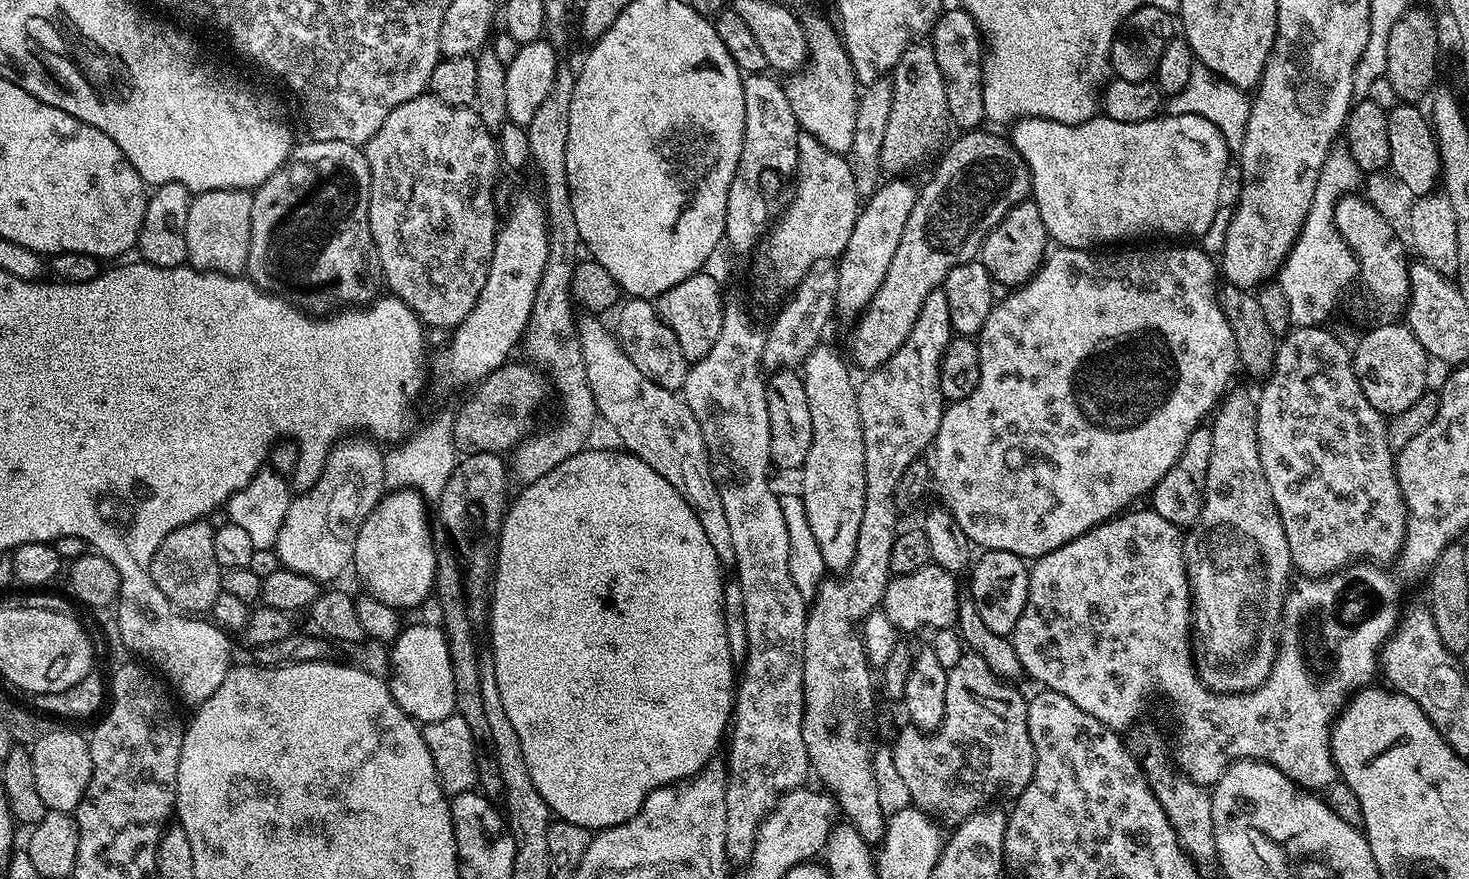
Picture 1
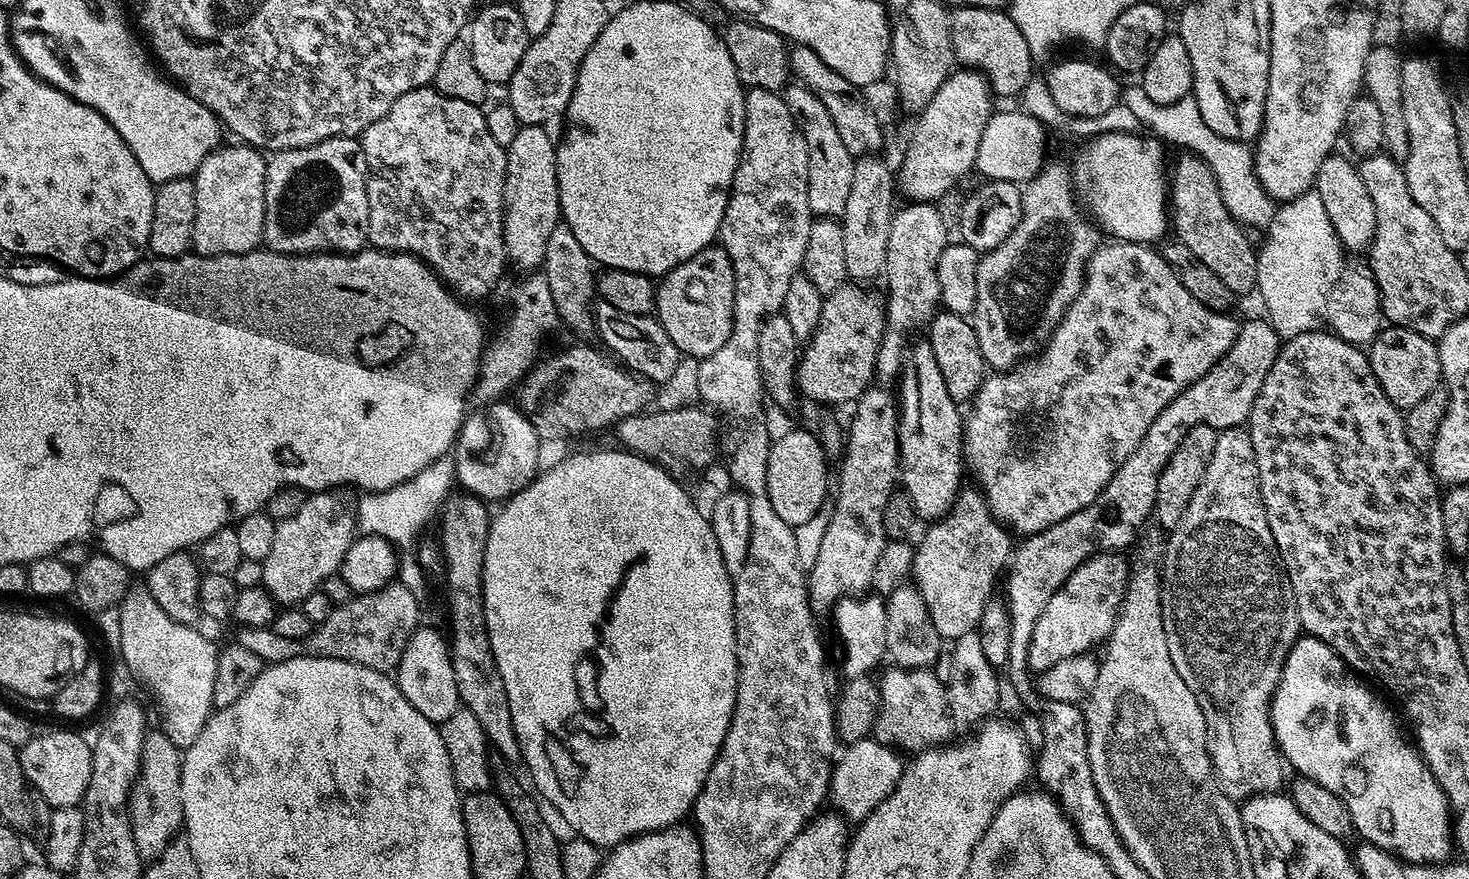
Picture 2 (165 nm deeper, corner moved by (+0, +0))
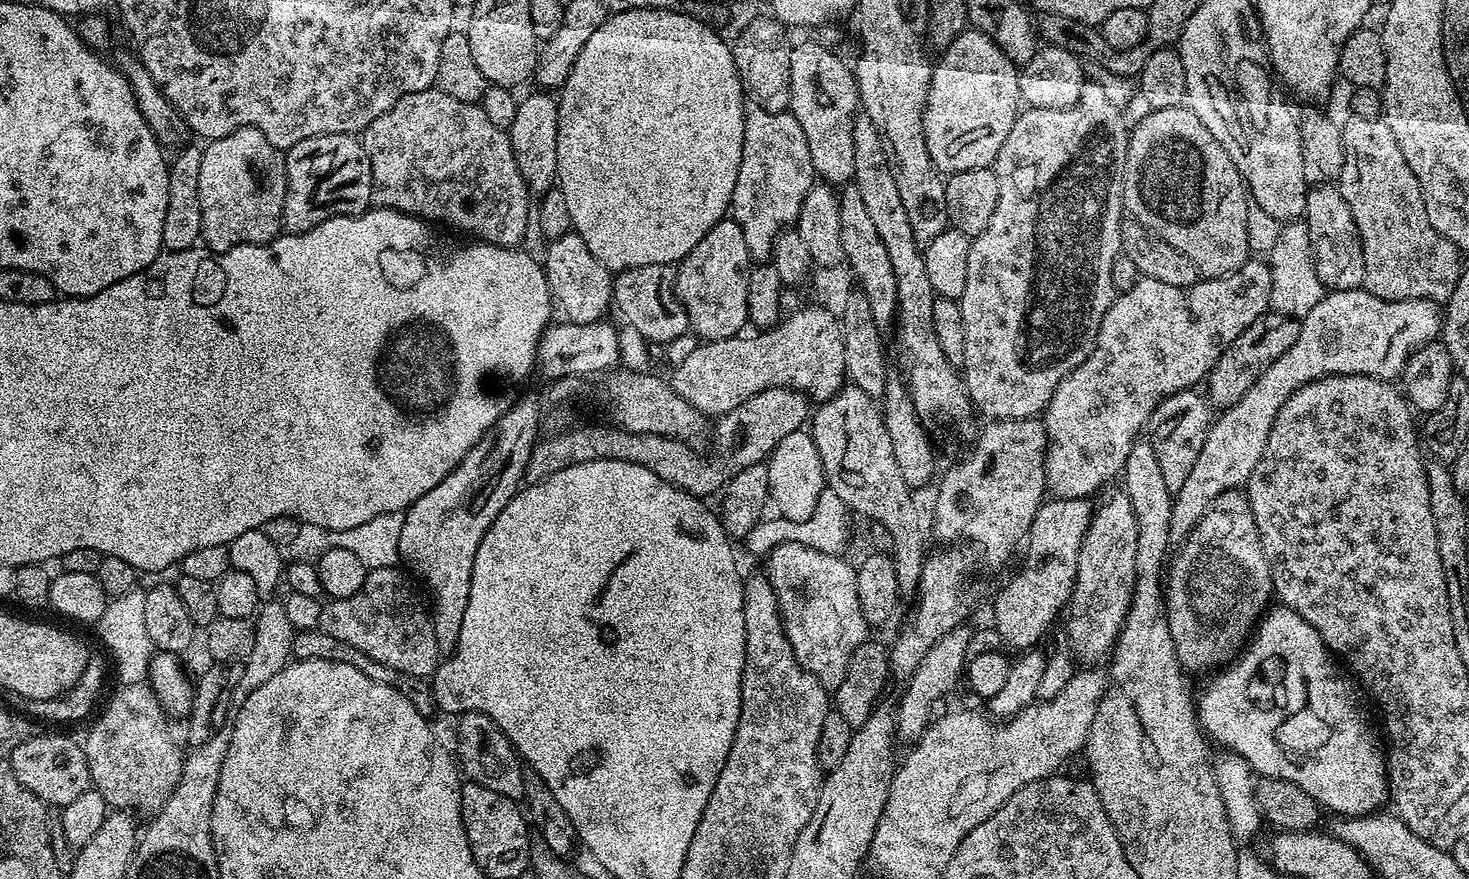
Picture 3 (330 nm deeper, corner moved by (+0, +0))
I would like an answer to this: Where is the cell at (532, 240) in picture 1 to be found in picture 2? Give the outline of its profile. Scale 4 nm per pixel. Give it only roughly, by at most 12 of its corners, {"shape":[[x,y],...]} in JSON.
{"shape":[[526,124],[504,183],[509,261],[536,270],[562,222],[556,146]]}

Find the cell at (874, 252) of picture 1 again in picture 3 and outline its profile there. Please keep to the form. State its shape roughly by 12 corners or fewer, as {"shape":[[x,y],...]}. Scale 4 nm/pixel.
{"shape":[[965,30],[935,61],[926,150],[992,168],[1022,111],[1017,65]]}

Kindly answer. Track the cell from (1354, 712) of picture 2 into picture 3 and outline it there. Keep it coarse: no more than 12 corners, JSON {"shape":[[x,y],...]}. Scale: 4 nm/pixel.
{"shape":[[1274,608],[1199,694],[1257,777],[1341,817],[1390,800],[1357,681]]}

